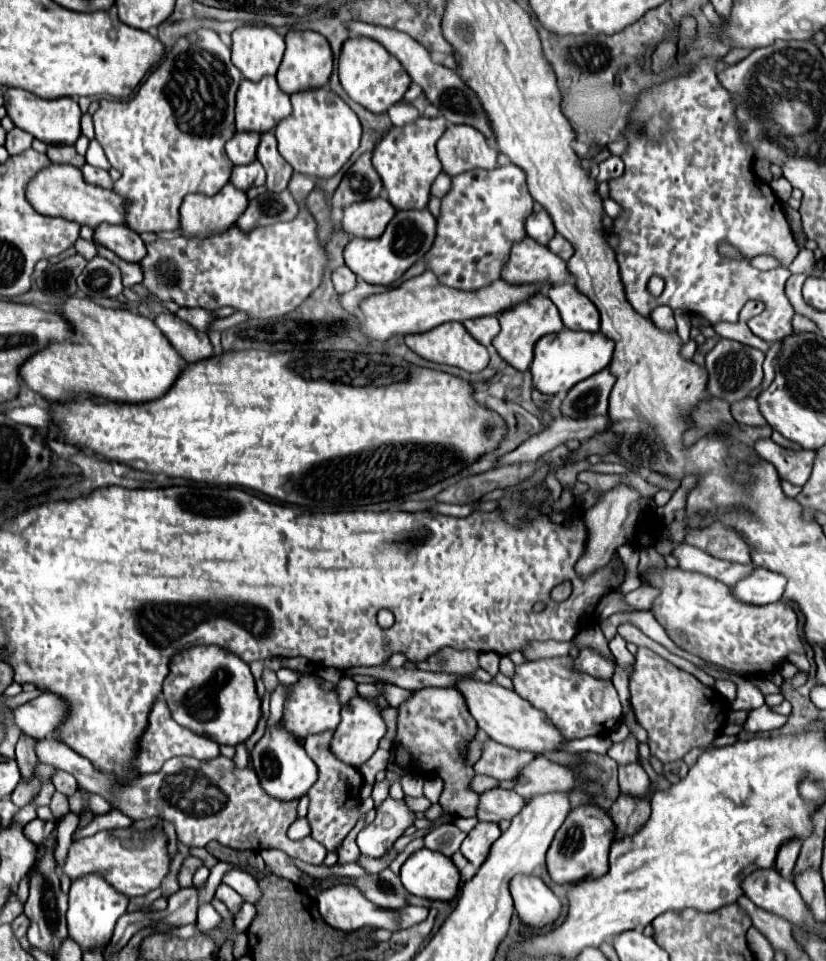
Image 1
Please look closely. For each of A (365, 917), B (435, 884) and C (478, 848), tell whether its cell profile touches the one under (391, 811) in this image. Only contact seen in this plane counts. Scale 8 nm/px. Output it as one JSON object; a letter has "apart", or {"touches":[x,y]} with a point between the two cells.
{"A":"apart","B":"apart","C":"apart"}

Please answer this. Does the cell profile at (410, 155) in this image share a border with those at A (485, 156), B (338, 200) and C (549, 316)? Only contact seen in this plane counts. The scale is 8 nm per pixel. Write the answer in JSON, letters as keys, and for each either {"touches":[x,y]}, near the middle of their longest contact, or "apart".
{"A":{"touches":[435,148]},"B":{"touches":[377,173]},"C":"apart"}

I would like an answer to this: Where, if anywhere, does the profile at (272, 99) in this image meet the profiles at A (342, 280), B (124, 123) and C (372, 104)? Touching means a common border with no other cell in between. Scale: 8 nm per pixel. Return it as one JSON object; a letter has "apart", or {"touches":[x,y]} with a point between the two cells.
{"A":"apart","B":{"touches":[235,104]},"C":"apart"}

